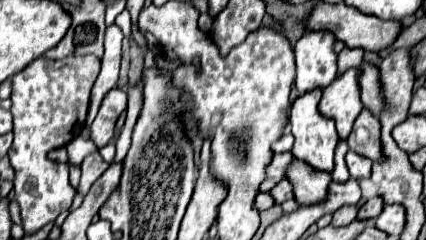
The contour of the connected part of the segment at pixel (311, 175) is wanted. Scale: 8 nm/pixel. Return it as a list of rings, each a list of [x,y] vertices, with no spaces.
[[[292,159],[292,163],[288,165],[284,177],[292,183],[294,199],[298,203],[316,203],[324,199],[324,195],[328,193],[328,183],[332,181],[330,175],[312,171],[312,167],[296,159]]]

